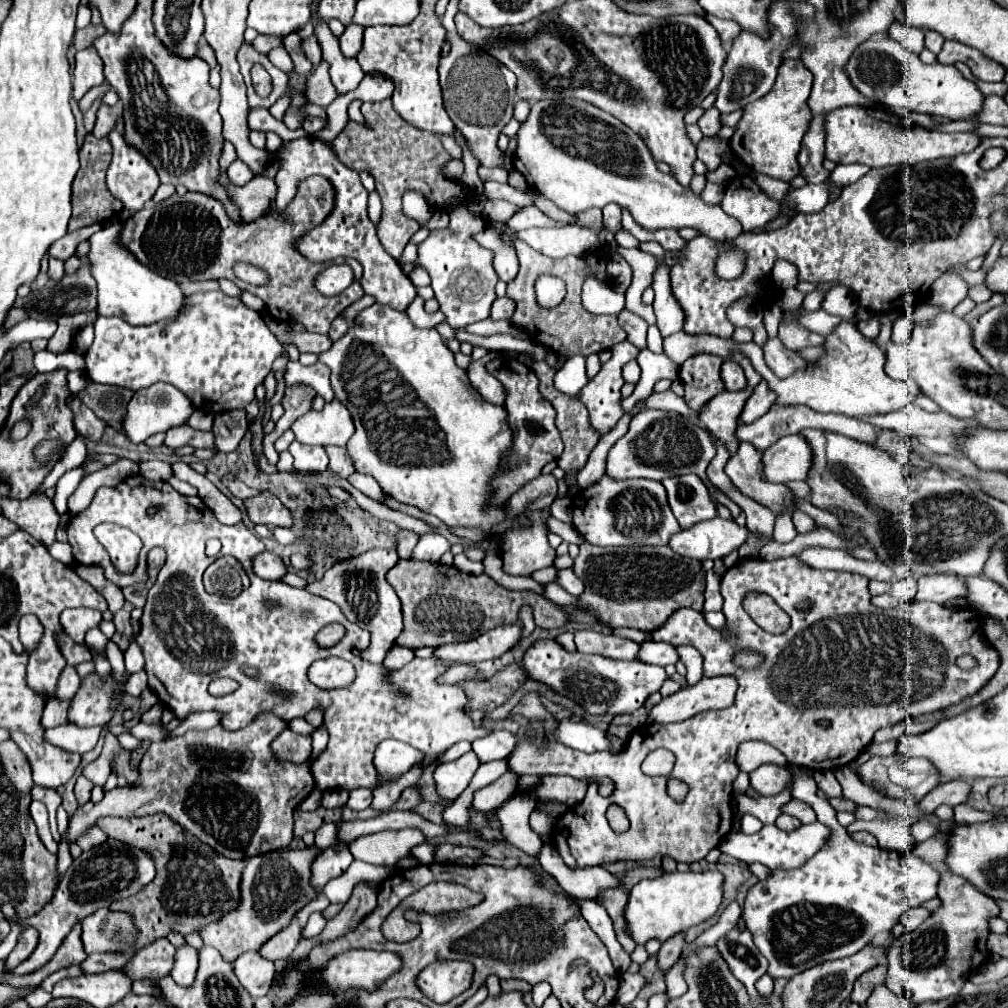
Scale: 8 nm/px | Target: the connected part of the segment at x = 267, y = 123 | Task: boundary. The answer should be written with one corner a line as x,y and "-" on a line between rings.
252,109
248,113
248,125
250,129
256,129
256,131
262,131
262,133
268,133
268,131
274,131
278,133
284,141
290,141
290,139
298,139
298,137
304,137
306,131
302,129
286,129
286,125
282,121
274,121
274,117
266,111
266,109

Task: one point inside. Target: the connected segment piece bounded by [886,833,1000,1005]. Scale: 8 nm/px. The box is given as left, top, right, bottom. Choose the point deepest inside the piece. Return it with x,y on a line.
929,964

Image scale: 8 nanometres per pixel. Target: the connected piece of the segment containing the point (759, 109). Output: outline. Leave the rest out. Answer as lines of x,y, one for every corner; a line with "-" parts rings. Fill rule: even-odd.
786,59
778,69
778,77
770,95
764,95
762,99
744,107
738,131
730,139
730,149
746,166
782,181
790,181
800,173
796,155
812,121
812,111
808,107
812,89
810,81
812,75
804,67
802,59

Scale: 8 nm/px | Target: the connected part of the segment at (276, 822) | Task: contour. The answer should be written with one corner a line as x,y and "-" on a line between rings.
268,713
246,729
226,731
222,725
190,729
178,739
180,747
168,743
150,747
146,753
150,757
142,757
138,769
138,787
104,791
100,803
88,801
70,815
68,829
58,845
58,881
72,863
70,843
106,815
142,817
162,811
202,843
230,859
246,859
286,847
294,837
292,811
314,789
314,779
308,763
278,767
270,743
282,733
284,725
282,719

